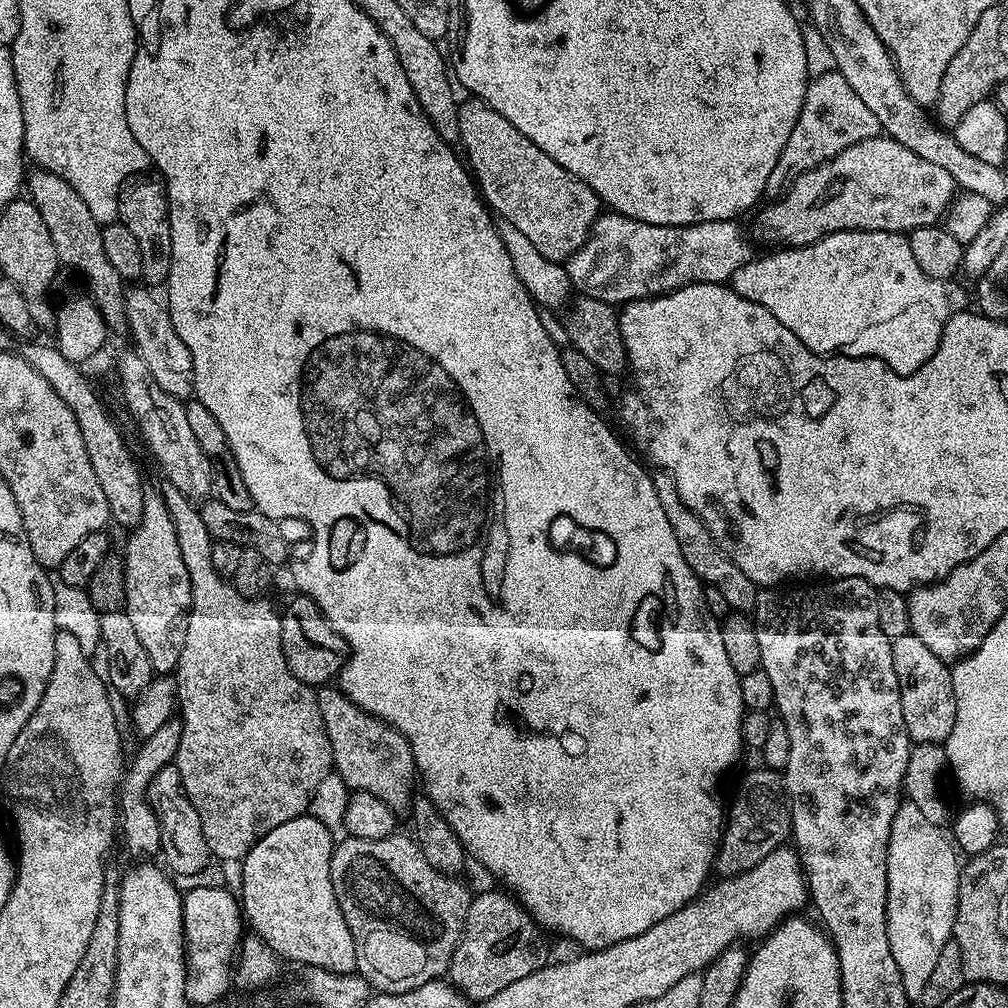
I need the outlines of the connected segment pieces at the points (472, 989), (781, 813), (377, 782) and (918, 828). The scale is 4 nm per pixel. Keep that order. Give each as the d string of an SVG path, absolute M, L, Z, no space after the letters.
M507 891L476 892L468 904L468 913L464 919L464 929L460 935L458 946L452 955L452 961L446 973L447 979L454 987L472 1002L483 1002L494 998L498 990L506 990L506 986L526 978L526 974L534 974L536 968L544 967L545 929L537 924L527 908Z
M767 766L759 767L741 778L732 796L732 805L729 803L726 808L724 834L714 865L715 871L724 878L758 866L766 854L781 847L792 834L792 811L788 809L781 773Z
M317 687L316 701L326 738L330 738L335 775L341 776L349 789L374 794L374 798L382 798L382 802L386 802L393 812L407 813L417 791L415 788L418 788L418 773L412 747L410 742L406 742L404 733L394 730L374 714L354 706L354 702L350 702L339 687Z
M903 801L891 823L887 848L887 937L902 974L909 1001L919 1001L943 946L952 937L957 916L962 866L953 841L941 825L923 817L912 801Z

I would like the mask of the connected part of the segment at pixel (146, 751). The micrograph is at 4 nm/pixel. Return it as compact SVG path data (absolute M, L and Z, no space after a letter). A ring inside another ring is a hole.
M173 718L173 719L168 720L164 726L159 727L159 729L154 732L154 734L152 734L148 737L145 737L142 742L142 744L144 744L144 745L142 745L141 748L137 750L136 757L134 757L133 760L131 757L130 767L127 769L127 771L125 771L124 779L121 780L121 782L120 782L120 791L118 793L118 828L119 828L119 831L122 833L122 840L123 840L123 836L124 836L124 844L126 847L128 847L129 854L132 856L140 856L140 857L136 857L136 858L152 858L152 857L155 857L152 855L154 855L154 854L157 855L157 853L160 852L160 816L156 812L156 805L151 804L148 800L148 791L150 790L150 784L152 782L154 782L154 776L156 774L158 774L158 770L162 770L164 767L167 766L167 764L171 764L171 763L173 763L173 761L175 761L176 751L178 750L178 746L180 745L181 725L182 724L179 719Z

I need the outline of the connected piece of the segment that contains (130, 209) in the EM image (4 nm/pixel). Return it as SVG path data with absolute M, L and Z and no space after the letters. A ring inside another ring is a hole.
M156 174L131 176L120 188L119 223L131 230L138 238L142 250L142 274L140 280L145 285L163 285L170 274L172 243L170 242L170 218L168 217L168 190L165 181Z

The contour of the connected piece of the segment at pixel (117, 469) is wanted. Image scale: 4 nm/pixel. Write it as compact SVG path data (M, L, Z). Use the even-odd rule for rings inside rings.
M32 344L28 349L23 349L22 355L34 370L38 370L38 374L42 374L46 382L50 382L50 386L54 386L54 394L58 394L58 398L62 398L62 402L70 406L70 414L78 418L78 430L82 430L82 442L86 445L90 466L94 466L94 478L98 478L98 486L102 486L102 494L106 494L109 517L115 523L117 520L124 530L135 528L142 518L142 506L146 495L144 482L140 478L136 460L120 434L119 426L104 409L104 404L91 382L80 373L83 372L81 365L72 364L66 358L62 358L55 346L43 348L40 344Z

